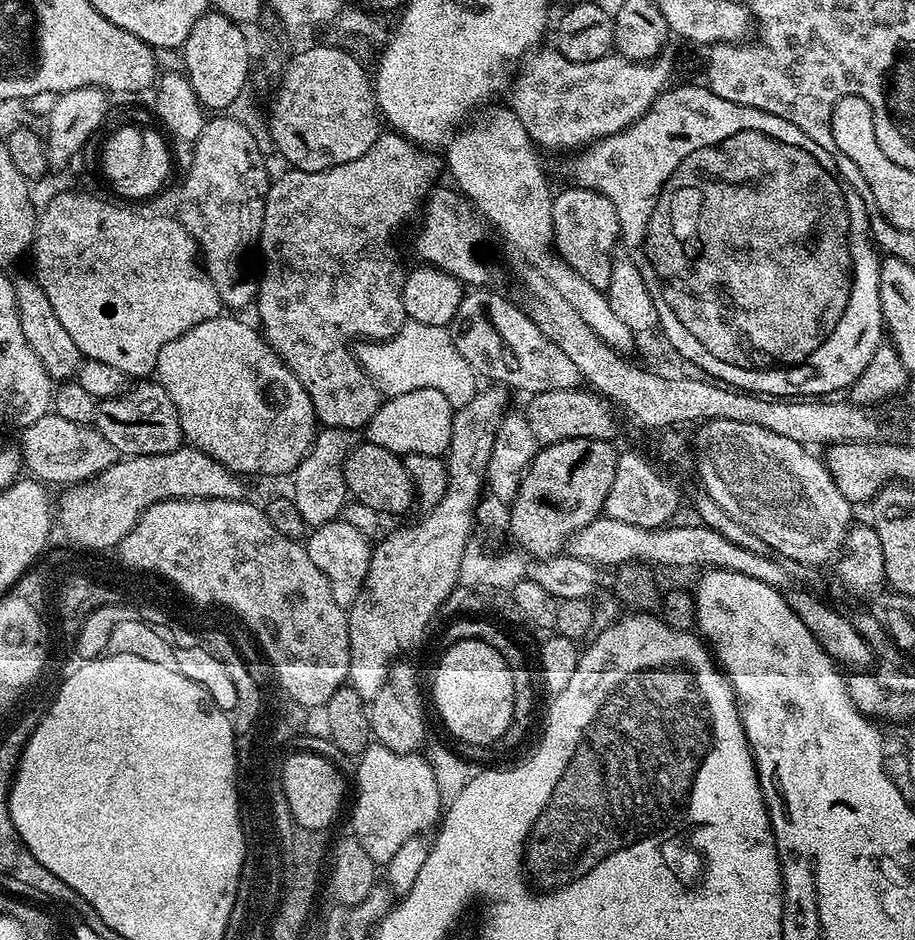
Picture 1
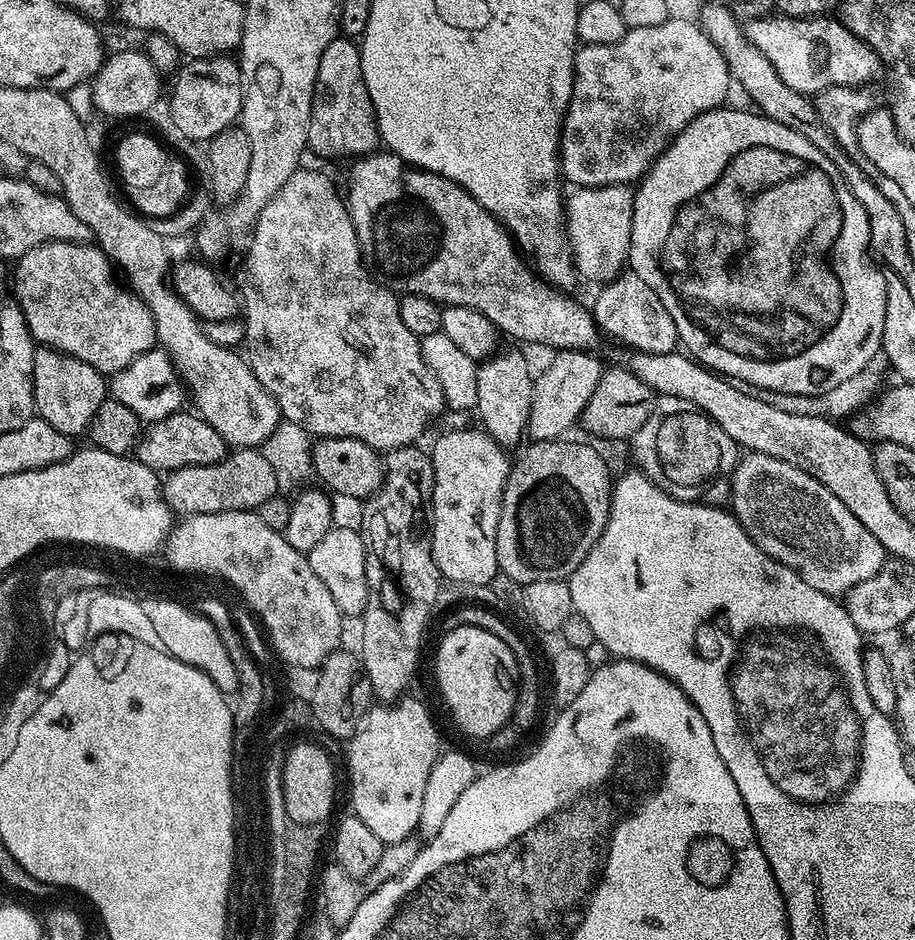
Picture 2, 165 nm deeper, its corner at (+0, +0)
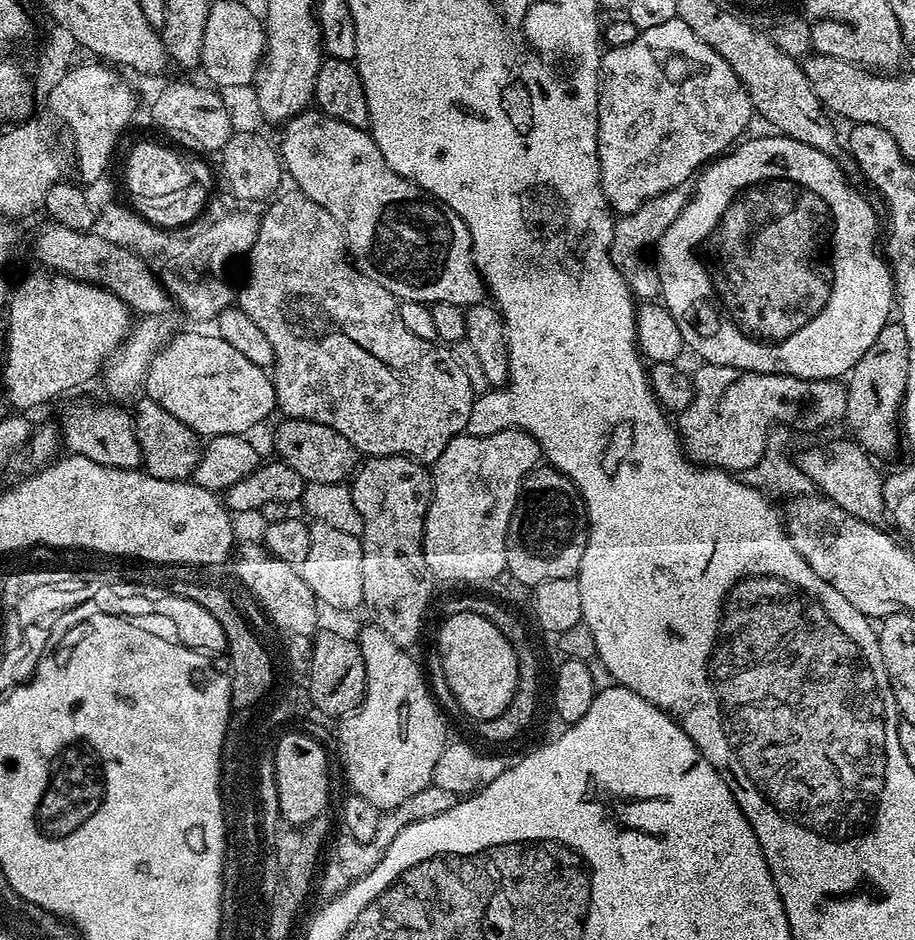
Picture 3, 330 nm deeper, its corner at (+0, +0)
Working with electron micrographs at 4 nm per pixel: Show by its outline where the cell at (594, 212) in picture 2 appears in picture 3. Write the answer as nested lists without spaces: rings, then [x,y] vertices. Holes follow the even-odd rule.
[[[683,187],[671,188],[669,192],[650,198],[645,204],[638,206],[638,210],[621,215],[616,220],[612,239],[612,261],[637,301],[652,302],[659,297],[660,279],[656,273],[656,265],[650,259],[650,249],[659,244],[670,222],[674,222],[674,218],[678,218],[683,210],[684,204],[690,198],[689,193],[684,191]]]

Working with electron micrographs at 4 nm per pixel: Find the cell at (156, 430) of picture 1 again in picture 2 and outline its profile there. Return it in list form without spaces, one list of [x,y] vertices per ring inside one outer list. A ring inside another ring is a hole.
[[[181,410],[151,421],[136,441],[134,456],[151,472],[167,474],[186,466],[210,466],[228,455],[229,451],[229,444],[201,416],[192,410]]]

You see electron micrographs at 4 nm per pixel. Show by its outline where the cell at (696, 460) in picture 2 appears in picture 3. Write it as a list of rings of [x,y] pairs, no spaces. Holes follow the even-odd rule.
[[[707,362],[699,365],[701,368],[691,377],[692,386],[695,389],[695,395],[686,408],[679,413],[680,424],[678,420],[678,435],[682,441],[682,447],[689,460],[710,468],[720,468],[724,472],[733,474],[743,474],[747,468],[754,466],[758,462],[758,458],[762,458],[762,454],[770,447],[768,440],[768,431],[775,424],[785,424],[788,428],[801,428],[804,432],[816,432],[819,428],[824,428],[827,424],[841,423],[846,414],[846,398],[848,397],[848,389],[839,379],[834,380],[803,380],[797,376],[783,376],[782,374],[766,374],[765,372],[751,372],[750,370],[742,370],[734,366],[722,366],[721,364],[709,364]]]

